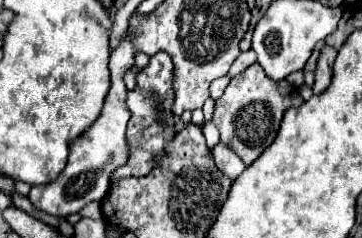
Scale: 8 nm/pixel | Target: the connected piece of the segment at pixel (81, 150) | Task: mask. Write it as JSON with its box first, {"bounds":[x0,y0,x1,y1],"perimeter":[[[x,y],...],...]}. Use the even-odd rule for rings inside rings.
{"bounds":[29,36,135,216],"perimeter":[[[127,36],[121,38],[119,46],[111,52],[109,70],[111,70],[111,88],[105,98],[105,106],[97,122],[71,144],[71,154],[65,170],[59,174],[59,178],[45,186],[33,186],[29,192],[29,200],[43,212],[55,214],[55,216],[69,216],[79,212],[83,206],[87,206],[93,200],[103,200],[103,196],[109,190],[109,178],[111,172],[121,166],[127,160],[127,146],[125,146],[125,128],[129,122],[129,110],[125,106],[125,84],[123,84],[123,72],[133,66],[135,48],[131,42],[127,42]]]}

